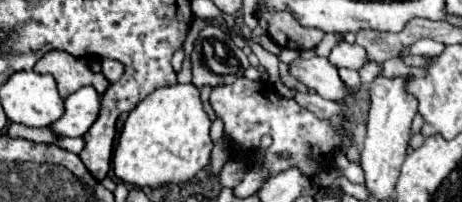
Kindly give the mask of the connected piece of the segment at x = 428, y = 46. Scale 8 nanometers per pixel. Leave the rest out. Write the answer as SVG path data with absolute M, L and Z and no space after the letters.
M419 40L415 42L409 50L405 50L401 56L405 54L423 54L423 56L439 56L445 50L445 44L435 42L435 40Z

